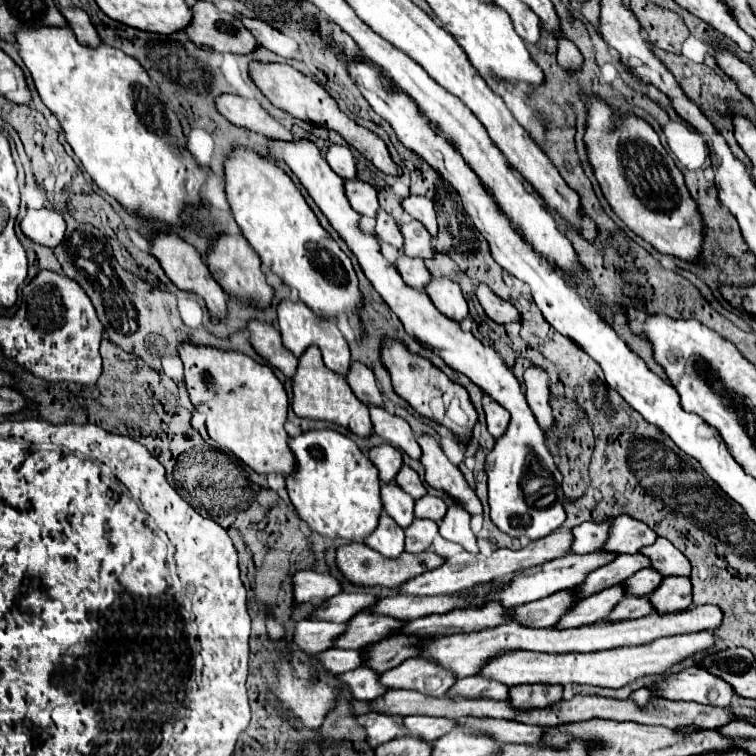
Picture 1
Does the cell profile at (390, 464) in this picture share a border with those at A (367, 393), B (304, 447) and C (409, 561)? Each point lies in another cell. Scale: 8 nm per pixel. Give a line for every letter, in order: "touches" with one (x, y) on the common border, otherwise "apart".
A: apart
B: touches (375, 467)
C: apart

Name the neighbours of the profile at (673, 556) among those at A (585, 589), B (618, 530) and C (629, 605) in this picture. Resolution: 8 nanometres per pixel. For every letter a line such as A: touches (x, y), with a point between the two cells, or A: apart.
A: touches (646, 557)
B: touches (649, 544)
C: apart

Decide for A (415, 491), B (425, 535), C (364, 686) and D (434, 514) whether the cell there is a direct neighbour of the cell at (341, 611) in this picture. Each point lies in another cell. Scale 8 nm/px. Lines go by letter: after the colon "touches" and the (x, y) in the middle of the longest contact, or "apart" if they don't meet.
A: apart
B: apart
C: apart
D: apart

